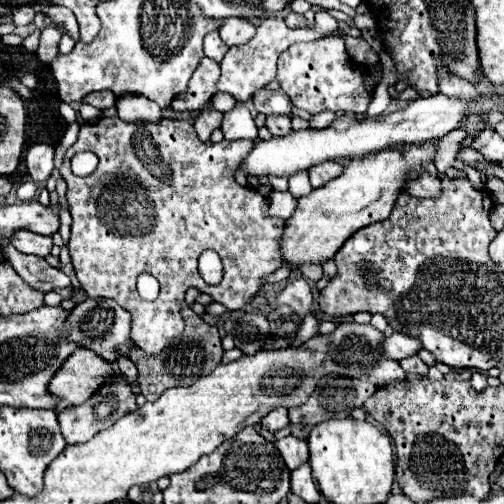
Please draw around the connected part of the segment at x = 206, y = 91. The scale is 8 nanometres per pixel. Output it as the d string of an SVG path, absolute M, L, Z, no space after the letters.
M204 58L200 60L198 68L194 70L190 84L188 84L188 92L180 94L174 102L172 108L174 110L190 110L190 112L200 112L200 108L206 108L212 100L212 96L216 94L216 80L220 76L220 66L218 62Z

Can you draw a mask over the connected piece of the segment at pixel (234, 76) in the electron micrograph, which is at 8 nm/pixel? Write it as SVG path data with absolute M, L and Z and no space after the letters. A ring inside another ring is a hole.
M324 10L316 12L316 24L314 28L288 28L284 20L280 18L264 18L262 26L256 28L256 36L248 40L244 46L232 46L224 60L222 60L222 76L220 76L220 92L228 92L236 98L238 104L248 102L256 90L264 88L268 82L276 76L276 60L278 56L288 50L296 42L310 42L316 38L322 38L334 30L342 30L338 26L338 20L334 20Z

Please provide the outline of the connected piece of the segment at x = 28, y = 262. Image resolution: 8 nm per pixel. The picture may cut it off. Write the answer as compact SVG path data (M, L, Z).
M8 244L8 248L2 248L2 254L16 268L18 276L24 278L24 282L36 290L50 292L50 290L72 286L70 276L66 276L60 268L52 268L42 256L22 254L12 244Z

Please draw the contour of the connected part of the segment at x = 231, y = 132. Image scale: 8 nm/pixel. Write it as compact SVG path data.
M236 106L230 112L226 112L220 130L226 140L256 140L258 138L258 128L246 106Z

